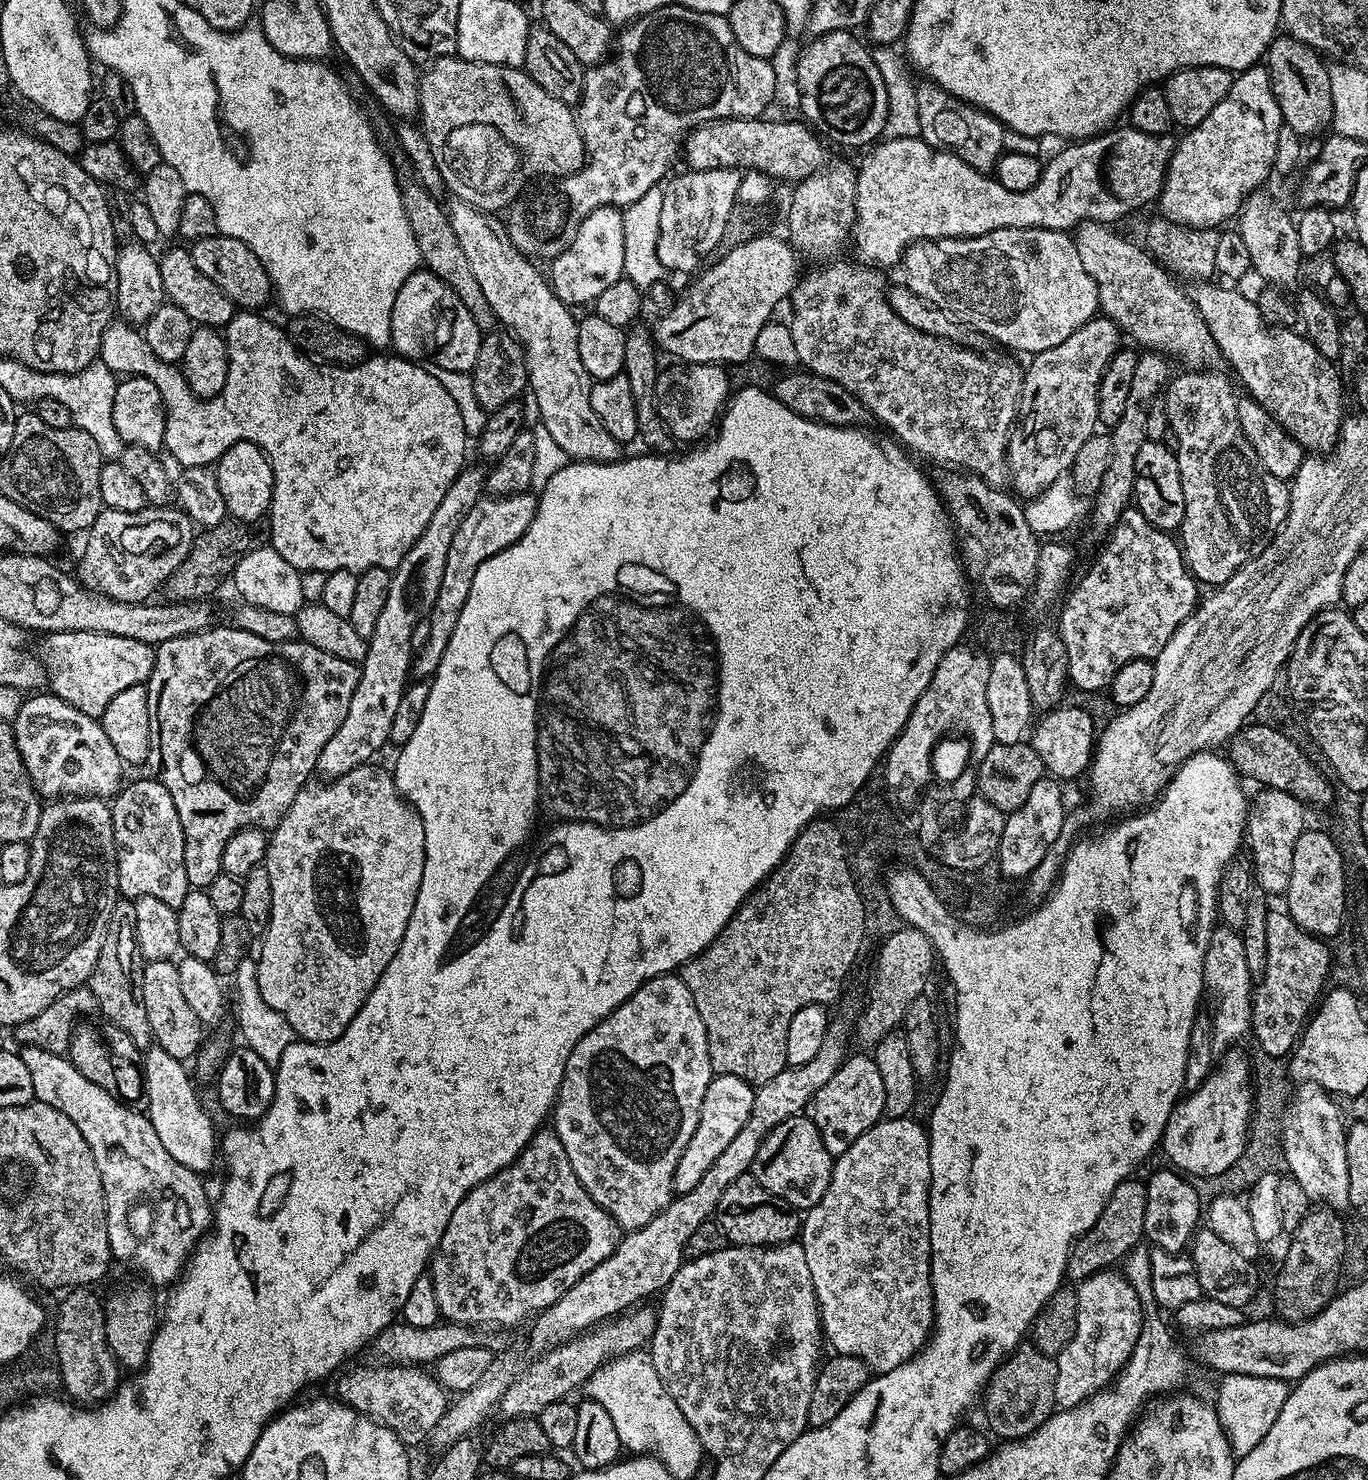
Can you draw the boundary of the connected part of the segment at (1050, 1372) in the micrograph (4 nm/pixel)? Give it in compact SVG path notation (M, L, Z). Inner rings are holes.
M1021 1346L996 1369L988 1387L982 1393L982 1408L988 1415L988 1424L1001 1437L1001 1441L1020 1440L1023 1436L1030 1436L1038 1430L1057 1411L1054 1398L1054 1382L1058 1382L1058 1366L1053 1357L1042 1354L1034 1346Z

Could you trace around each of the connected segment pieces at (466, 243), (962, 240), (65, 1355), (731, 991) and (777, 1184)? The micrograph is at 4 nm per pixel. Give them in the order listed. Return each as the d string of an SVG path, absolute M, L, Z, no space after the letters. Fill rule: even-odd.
M453 199L447 205L446 211L450 218L450 226L454 226L454 234L458 237L458 246L462 246L462 250L466 253L466 258L470 258L470 270L474 270L474 278L478 278L478 286L482 286L482 294L486 294L486 302L490 302L492 307L492 313L495 314L497 321L501 325L505 324L507 331L511 335L515 336L520 341L520 346L524 350L524 357L526 358L526 366L528 367L528 382L530 385L530 396L536 399L536 408L540 411L538 416L539 423L544 424L548 430L550 430L550 436L554 438L554 441L558 442L558 446L565 451L567 456L576 462L587 462L589 464L610 464L614 460L621 459L622 445L619 440L610 438L610 434L606 434L606 426L602 426L602 422L598 422L598 414L594 414L594 406L590 406L590 390L594 383L591 376L586 374L586 366L582 366L582 358L578 354L578 320L577 317L572 317L573 309L569 305L564 304L554 294L551 283L539 272L537 265L533 263L529 257L516 251L516 248L507 238L507 235L503 231L500 232L492 225L493 217L489 213L483 212L480 208L470 206L464 200Z
M1003 228L981 236L959 236L945 240L919 240L917 244L912 244L904 251L903 268L903 283L907 284L910 290L914 290L914 294L922 294L922 298L934 302L934 306L942 306L942 310L950 310L962 323L978 330L983 336L988 337L989 341L996 343L997 340L998 343L1005 344L1006 347L1013 348L1016 352L1035 354L1058 346L1075 331L1078 331L1088 320L1095 317L1100 306L1094 278L1090 278L1090 274L1086 274L1086 266L1082 266L1082 258L1078 258L1076 241L1068 232L1055 232L1045 228Z
M76 1286L67 1293L56 1316L56 1347L54 1353L61 1368L63 1391L68 1391L77 1405L95 1406L111 1397L122 1383L122 1369L110 1350L104 1329L105 1309L100 1308L96 1296L84 1286Z
M817 818L809 822L800 831L798 838L788 847L788 853L784 856L784 861L771 872L768 879L748 895L747 900L740 905L738 911L732 915L730 922L706 946L704 952L698 953L694 959L685 962L683 968L679 969L678 975L681 982L690 990L690 998L694 998L694 1006L698 1006L698 1014L702 1014L702 1022L706 1026L706 1038L708 1039L708 1049L710 1050L710 1066L713 1073L718 1076L737 1076L753 1086L759 1086L770 1082L774 1074L778 1074L783 1068L789 1067L786 1058L786 1034L790 1030L790 1018L802 1010L802 1006L811 1004L822 1004L831 1006L840 996L840 987L844 984L844 979L848 976L848 971L852 968L852 963L856 960L856 955L860 952L860 943L864 940L866 925L862 898L859 896L859 888L852 875L852 868L848 862L848 852L844 845L844 836L841 832L841 825L824 820L828 818Z
M807 1115L786 1118L758 1146L758 1158L754 1158L750 1175L770 1194L779 1200L785 1200L791 1208L807 1210L814 1207L826 1194L826 1186L830 1186L834 1157L826 1150L822 1142L822 1134L814 1126Z

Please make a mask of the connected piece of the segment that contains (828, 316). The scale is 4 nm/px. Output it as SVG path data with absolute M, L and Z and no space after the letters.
M840 260L837 264L828 264L825 268L810 273L809 276L807 273L797 283L796 291L790 297L790 305L792 304L793 310L796 311L796 317L790 320L791 351L792 348L796 351L797 358L804 363L801 365L807 371L812 372L815 376L826 378L830 382L838 382L838 386L850 390L850 394L854 394L854 398L858 398L858 402L867 410L869 417L875 418L877 416L897 436L893 437L909 453L915 454L917 457L925 456L926 459L933 460L936 464L948 464L944 466L952 470L971 472L973 476L982 477L987 484L1003 485L1009 479L1008 437L1012 433L1012 428L1015 426L1019 414L1019 396L1022 394L1024 378L1021 366L1019 368L1012 360L995 360L994 357L984 356L988 354L971 346L955 344L949 340L939 340L930 334L922 334L922 330L914 330L914 326L906 326L906 322L902 322L902 318L898 318L898 314L894 314L894 310L890 310L886 295L886 283L884 284L883 278L880 277L883 276L881 269L859 262L851 263L847 264L846 261Z

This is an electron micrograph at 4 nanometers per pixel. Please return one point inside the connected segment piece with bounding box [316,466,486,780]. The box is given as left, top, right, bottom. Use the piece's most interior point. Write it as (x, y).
(384, 673)

